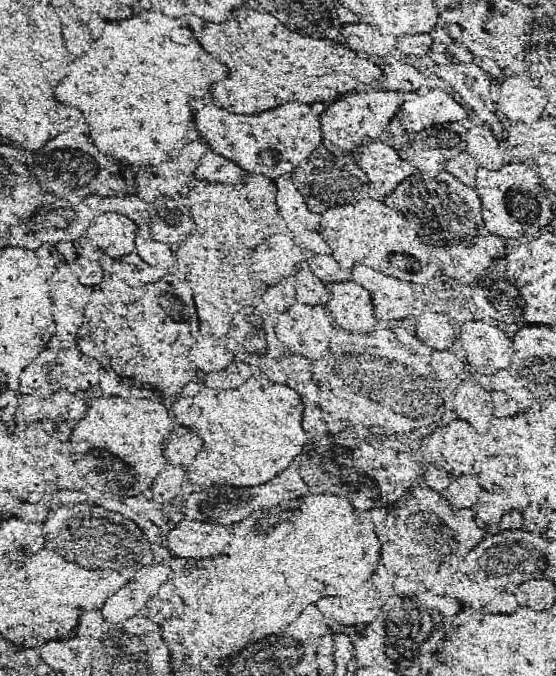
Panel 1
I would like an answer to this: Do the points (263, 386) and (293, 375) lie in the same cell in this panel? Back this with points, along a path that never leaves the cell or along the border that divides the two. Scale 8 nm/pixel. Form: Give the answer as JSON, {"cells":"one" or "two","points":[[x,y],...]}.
{"cells":"two","points":[[266,371],[266,374],[274,382],[290,386],[290,388],[293,388],[300,394],[304,403],[301,423],[310,437]]}

